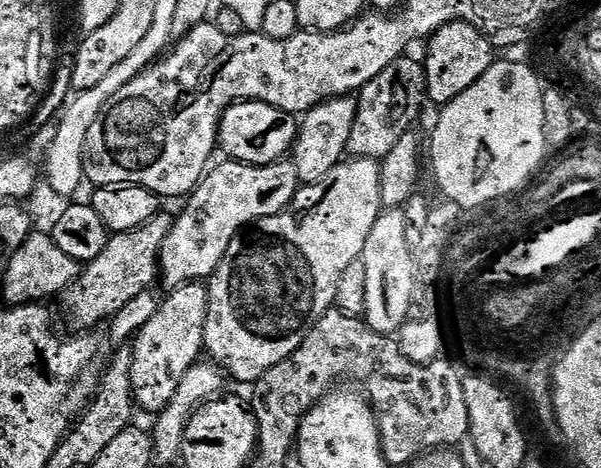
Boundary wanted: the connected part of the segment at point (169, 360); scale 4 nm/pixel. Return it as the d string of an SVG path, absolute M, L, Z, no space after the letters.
M199 281L197 283L185 283L182 287L175 287L169 292L170 295L161 300L158 304L156 317L142 326L137 335L134 336L132 344L134 346L134 356L131 367L131 393L134 402L139 408L142 407L151 413L163 411L176 397L176 389L180 381L192 369L195 363L199 362L204 355L204 321L208 313L208 297L206 296L207 284Z

